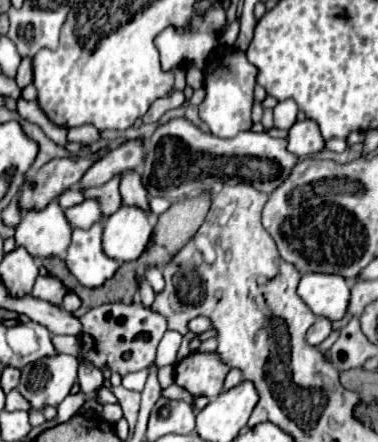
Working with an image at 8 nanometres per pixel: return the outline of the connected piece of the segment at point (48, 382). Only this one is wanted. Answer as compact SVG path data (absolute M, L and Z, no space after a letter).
M69 354L45 356L21 370L17 390L35 410L41 410L45 404L59 406L77 380L77 364L79 360Z

